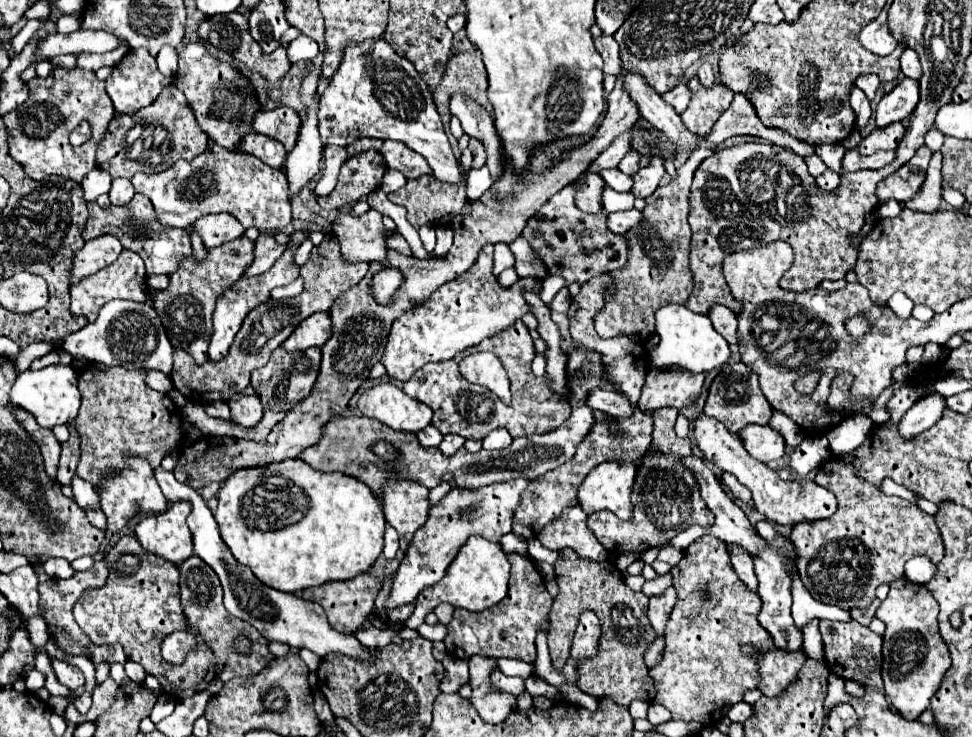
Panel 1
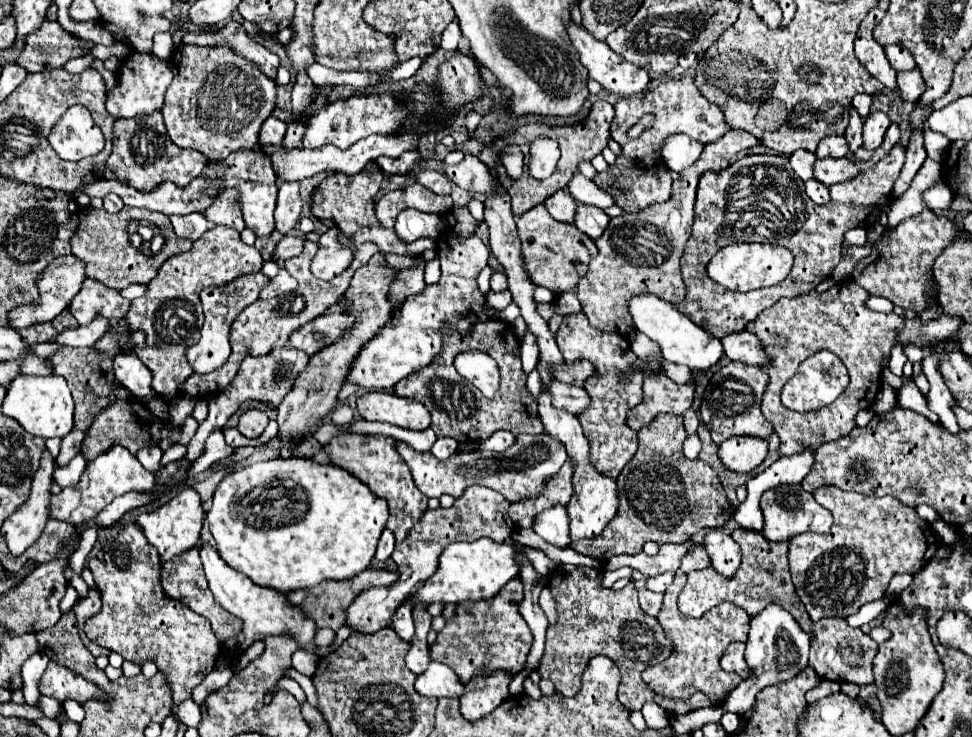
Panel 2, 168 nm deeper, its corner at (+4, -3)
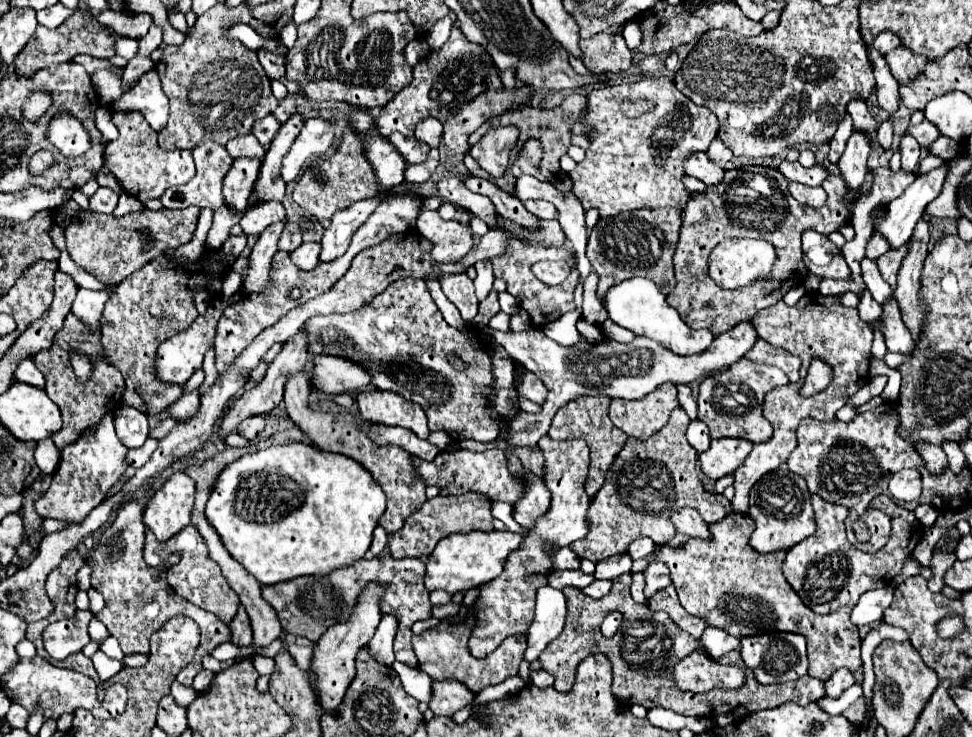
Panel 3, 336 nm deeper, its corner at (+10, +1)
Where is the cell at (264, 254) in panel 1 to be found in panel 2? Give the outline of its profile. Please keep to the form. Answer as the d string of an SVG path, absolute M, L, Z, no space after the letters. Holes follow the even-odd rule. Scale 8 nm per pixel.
M284 236L278 244L276 244L276 248L274 248L274 252L272 252L272 260L276 258L276 260L288 260L288 258L294 258L294 256L298 256L300 252L302 252L302 246L304 246L304 242L302 242L302 238L294 238L294 236Z

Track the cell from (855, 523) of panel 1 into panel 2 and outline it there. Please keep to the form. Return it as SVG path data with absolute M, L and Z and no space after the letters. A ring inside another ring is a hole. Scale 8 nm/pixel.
M820 486L814 490L814 498L818 504L826 506L834 514L834 524L828 534L796 534L788 540L788 560L792 582L796 586L796 594L806 606L806 612L812 622L818 622L826 616L846 618L858 612L864 604L874 602L884 596L886 586L896 574L916 574L926 566L930 556L938 548L938 540L932 534L932 528L926 520L922 520L914 508L904 506L896 498L884 496L864 496L858 492L846 492L838 486Z

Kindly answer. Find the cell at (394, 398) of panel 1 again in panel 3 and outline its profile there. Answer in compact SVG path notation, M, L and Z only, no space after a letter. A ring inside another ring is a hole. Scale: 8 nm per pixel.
M360 392L356 396L358 410L364 420L380 422L386 426L402 426L412 430L418 438L428 440L428 420L420 404L400 398L400 394L390 392Z

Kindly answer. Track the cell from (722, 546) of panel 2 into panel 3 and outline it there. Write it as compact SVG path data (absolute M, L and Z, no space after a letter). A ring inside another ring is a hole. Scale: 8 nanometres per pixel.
M680 508L672 512L670 522L674 524L678 534L686 534L690 538L708 538L708 524L694 508Z

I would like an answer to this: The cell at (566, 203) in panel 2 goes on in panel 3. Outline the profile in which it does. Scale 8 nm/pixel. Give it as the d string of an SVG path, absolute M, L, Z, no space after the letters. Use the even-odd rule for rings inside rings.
M528 200L524 202L524 208L534 214L536 218L542 218L542 220L550 220L550 218L556 218L556 208L544 200Z

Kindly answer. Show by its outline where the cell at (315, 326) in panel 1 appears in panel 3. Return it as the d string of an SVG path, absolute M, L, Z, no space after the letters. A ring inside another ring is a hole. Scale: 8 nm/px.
M412 278L394 282L394 286L388 286L376 302L364 306L364 310L312 318L306 326L310 334L310 356L330 354L364 366L378 390L390 390L420 404L432 432L444 430L452 436L478 442L496 440L500 420L492 418L492 412L484 406L482 398L482 392L492 384L492 360L484 340L478 336L482 348L472 350L468 338L444 322L424 282L412 282ZM450 356L460 358L464 370L456 370Z

